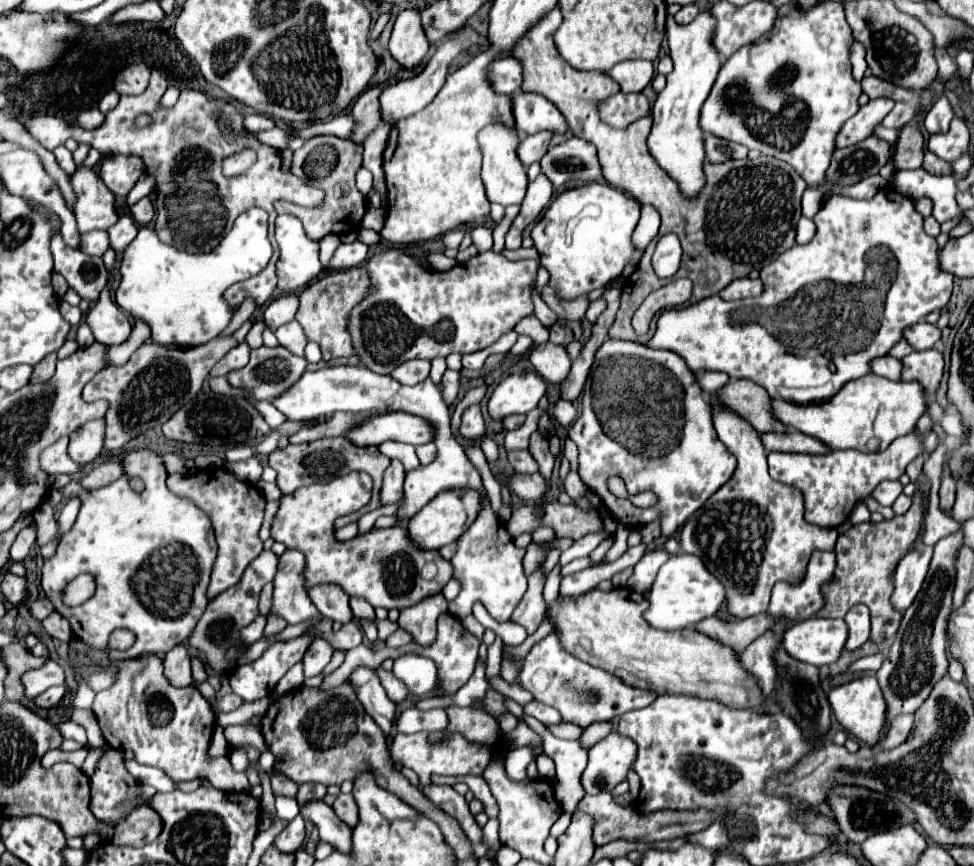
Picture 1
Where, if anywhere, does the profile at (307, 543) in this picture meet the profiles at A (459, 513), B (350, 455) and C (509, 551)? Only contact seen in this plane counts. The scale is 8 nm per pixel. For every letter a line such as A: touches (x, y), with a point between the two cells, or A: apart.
A: touches (416, 544)
B: touches (333, 478)
C: touches (453, 567)

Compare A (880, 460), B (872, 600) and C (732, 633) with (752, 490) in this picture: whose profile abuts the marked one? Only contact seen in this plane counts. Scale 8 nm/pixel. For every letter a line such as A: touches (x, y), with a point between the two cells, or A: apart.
A: touches (801, 494)
B: touches (835, 542)
C: touches (749, 616)

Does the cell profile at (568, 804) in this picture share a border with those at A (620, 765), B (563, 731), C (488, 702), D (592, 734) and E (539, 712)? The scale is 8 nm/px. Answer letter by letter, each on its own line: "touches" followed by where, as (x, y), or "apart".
A: touches (583, 771)
B: touches (558, 736)
C: touches (506, 704)
D: touches (583, 744)
E: touches (534, 717)

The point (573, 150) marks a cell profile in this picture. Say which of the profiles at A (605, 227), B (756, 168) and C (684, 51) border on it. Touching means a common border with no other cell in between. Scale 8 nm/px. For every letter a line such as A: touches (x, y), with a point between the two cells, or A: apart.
A: touches (590, 180)
B: touches (596, 153)
C: apart

